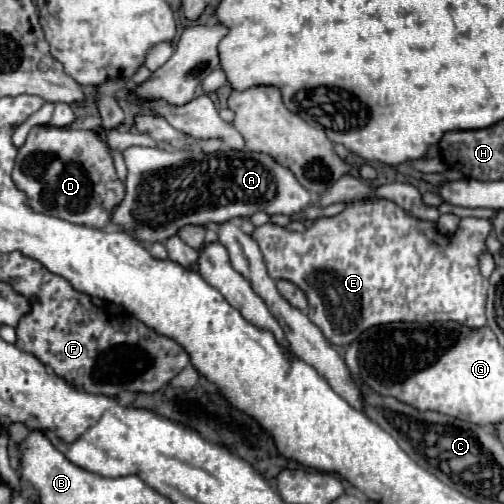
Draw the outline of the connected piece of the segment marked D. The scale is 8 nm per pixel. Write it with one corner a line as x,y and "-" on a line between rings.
34,126
18,152
12,180
20,190
26,192
30,206
48,216
68,220
72,224
84,224
92,228
106,228
110,224
110,214
124,198
124,186
120,190
120,178
114,168
114,158
108,144
92,130
74,130
58,126

